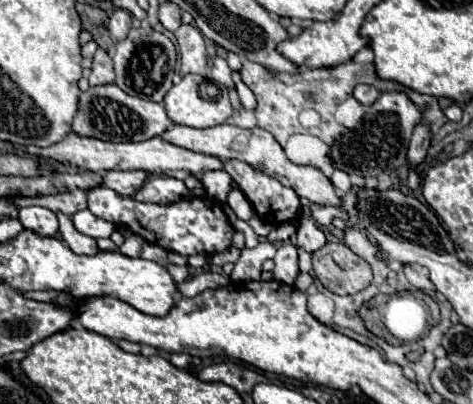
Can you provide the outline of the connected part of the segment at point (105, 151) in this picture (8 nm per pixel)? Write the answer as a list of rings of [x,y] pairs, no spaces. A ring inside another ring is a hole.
[[[67,133],[59,143],[51,147],[35,147],[29,145],[27,151],[37,157],[49,157],[67,165],[75,165],[83,171],[111,171],[111,169],[141,169],[151,175],[167,175],[175,179],[187,179],[191,175],[201,175],[203,171],[209,169],[223,169],[223,159],[213,157],[213,155],[203,155],[195,153],[183,147],[177,147],[173,143],[163,141],[161,137],[151,137],[147,141],[139,143],[109,143],[109,141],[95,141],[91,137],[75,137],[75,133]]]

